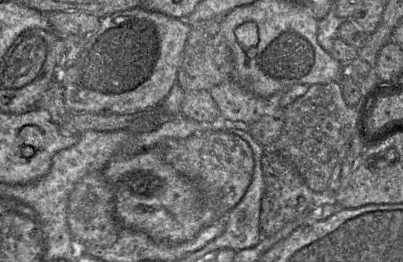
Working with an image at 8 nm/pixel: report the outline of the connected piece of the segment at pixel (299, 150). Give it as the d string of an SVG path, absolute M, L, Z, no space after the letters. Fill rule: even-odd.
M336 80L329 83L312 84L304 95L300 96L299 98L297 98L295 101L293 101L292 103L290 103L288 106L284 108L284 113L285 113L285 123L281 131L281 134L276 140L276 142L273 144L272 148L266 148L266 149L272 149L276 151L280 155L282 155L284 158L289 160L291 163L293 163L297 168L299 174L302 176L302 178L306 182L307 186L312 191L314 191L318 196L326 196L329 180L331 178L334 167L338 162L341 152L345 144L351 139L351 137L356 132L356 126L359 122L359 109L356 106L351 106L346 103L343 97L342 83L340 80Z

